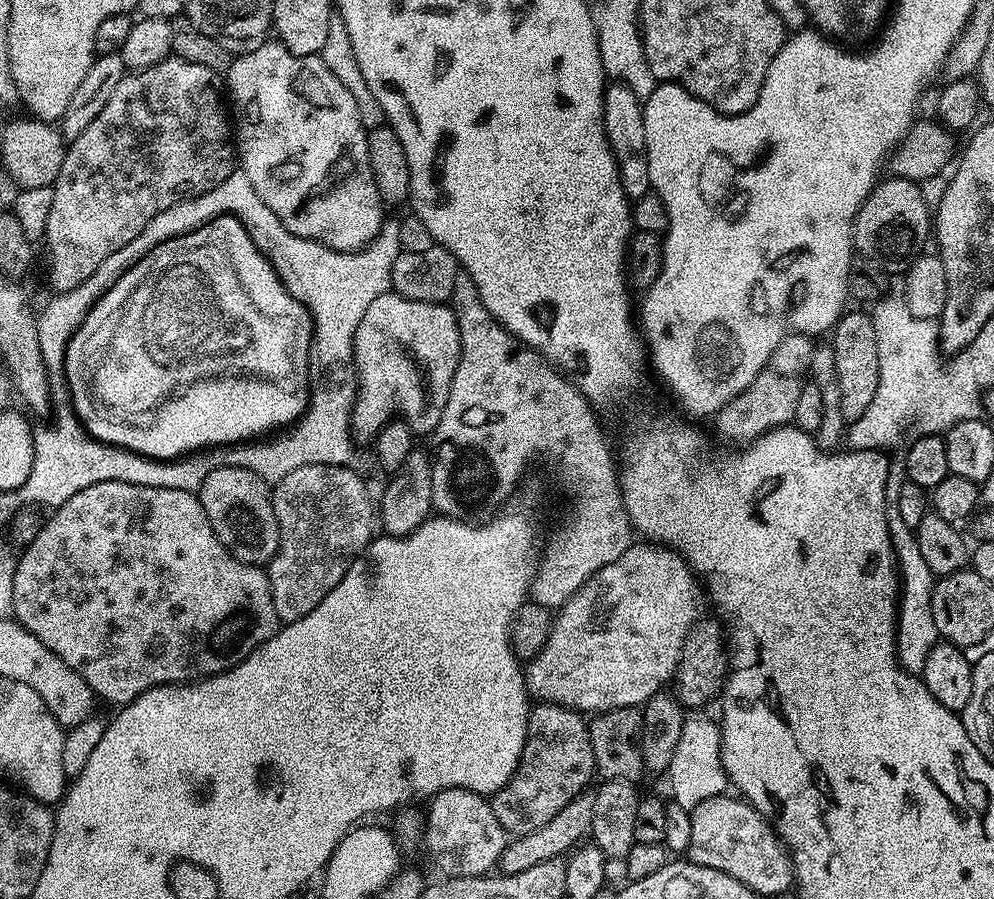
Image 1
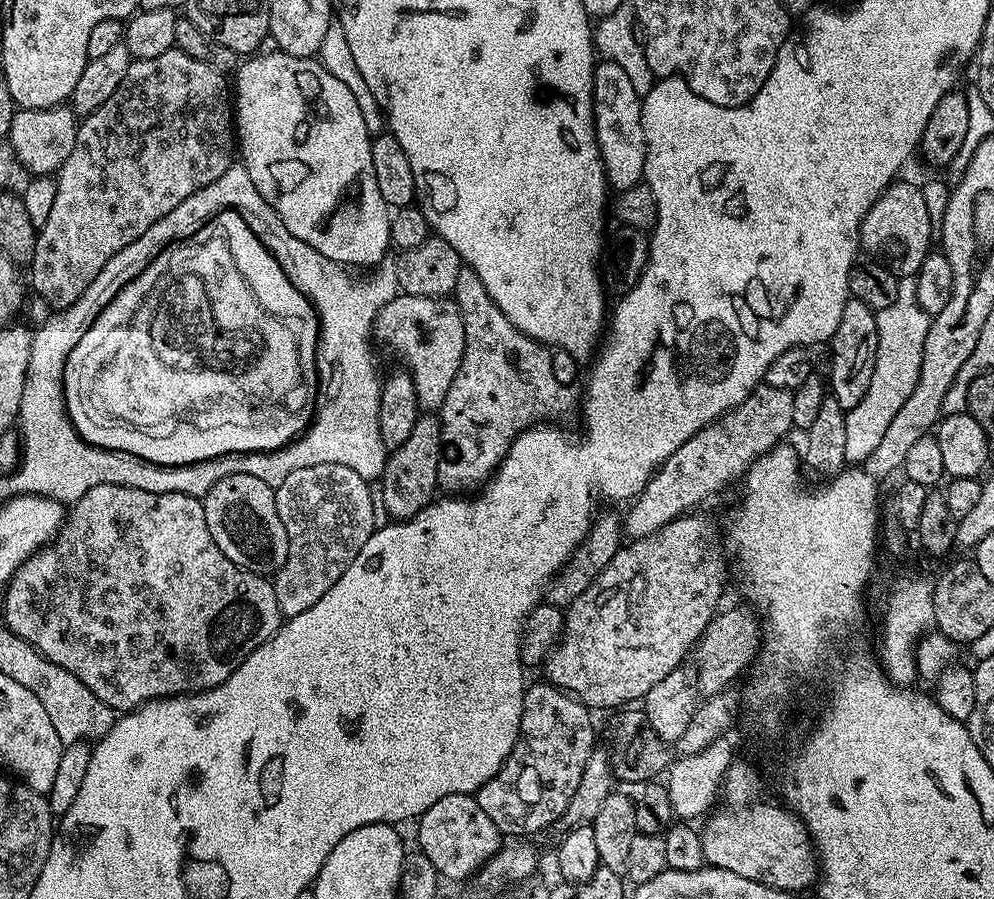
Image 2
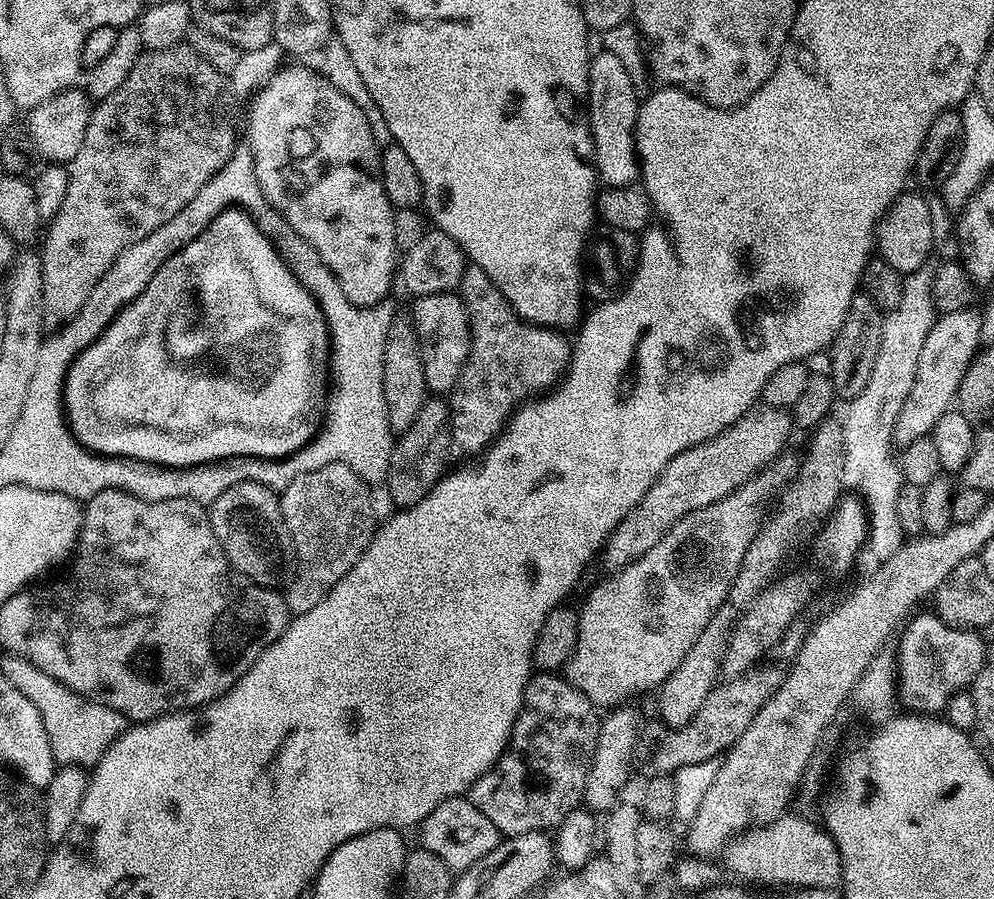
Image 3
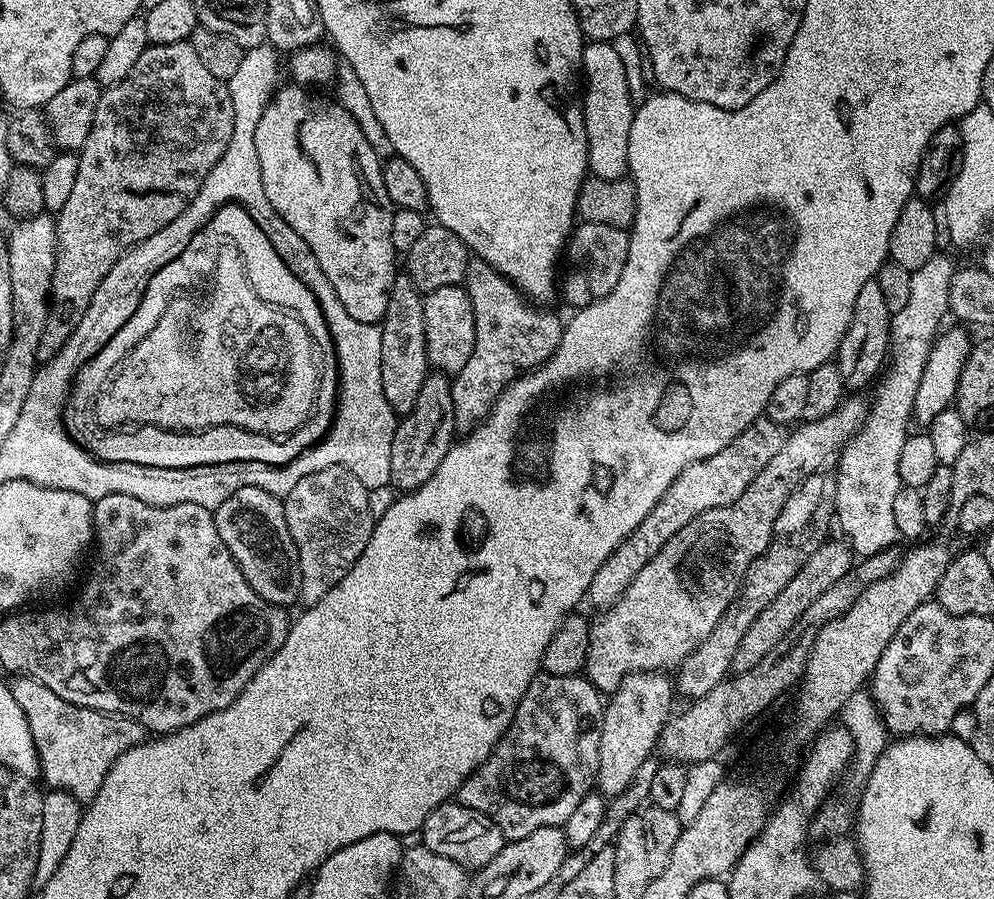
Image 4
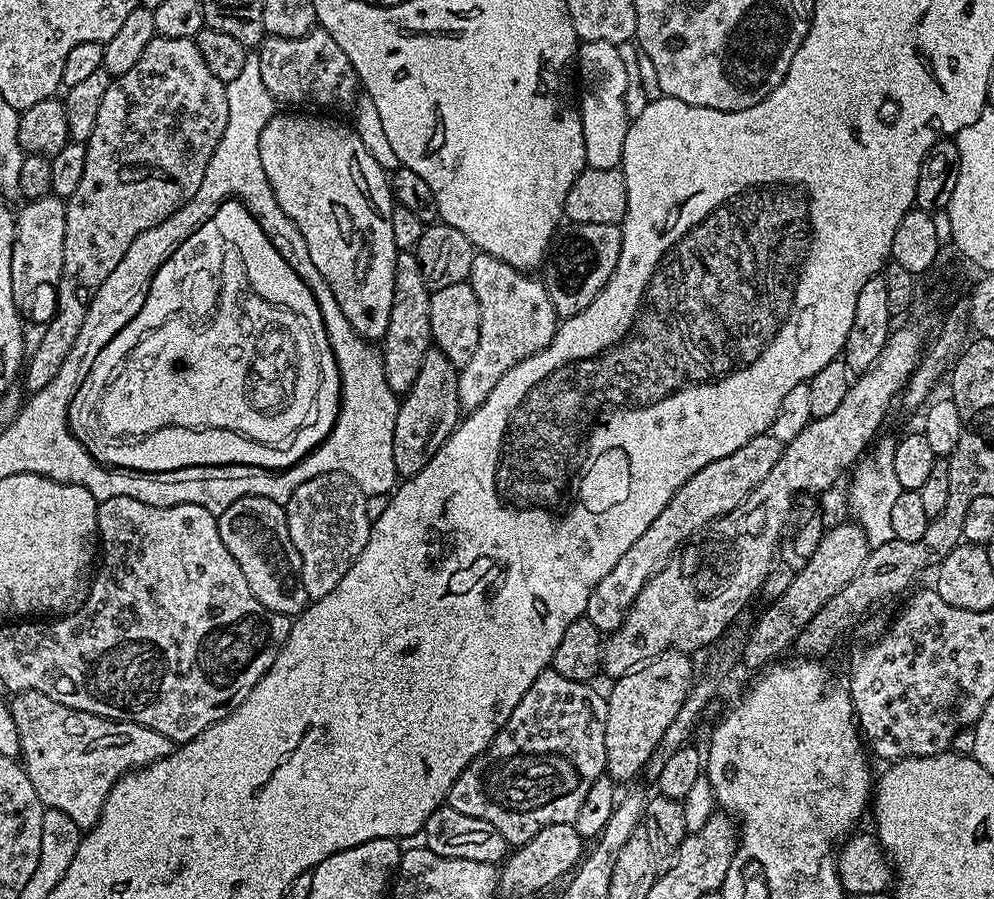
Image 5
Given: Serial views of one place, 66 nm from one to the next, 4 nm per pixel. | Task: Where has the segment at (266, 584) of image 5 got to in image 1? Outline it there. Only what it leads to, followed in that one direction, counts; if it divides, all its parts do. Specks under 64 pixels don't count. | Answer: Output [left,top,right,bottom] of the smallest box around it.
[198,462,279,566]

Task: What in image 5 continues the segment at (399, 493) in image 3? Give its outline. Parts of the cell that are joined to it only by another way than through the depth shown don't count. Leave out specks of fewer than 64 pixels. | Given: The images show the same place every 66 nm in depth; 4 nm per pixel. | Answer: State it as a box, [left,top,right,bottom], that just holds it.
[394,348,462,478]

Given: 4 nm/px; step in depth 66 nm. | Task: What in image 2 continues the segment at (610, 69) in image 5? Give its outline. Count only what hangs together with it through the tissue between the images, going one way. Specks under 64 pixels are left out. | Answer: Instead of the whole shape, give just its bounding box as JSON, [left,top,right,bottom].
[592,59,646,193]

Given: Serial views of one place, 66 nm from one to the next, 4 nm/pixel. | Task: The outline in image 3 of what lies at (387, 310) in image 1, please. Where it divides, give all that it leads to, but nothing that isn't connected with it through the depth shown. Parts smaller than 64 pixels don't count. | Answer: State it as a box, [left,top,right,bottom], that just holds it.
[410,292,472,394]

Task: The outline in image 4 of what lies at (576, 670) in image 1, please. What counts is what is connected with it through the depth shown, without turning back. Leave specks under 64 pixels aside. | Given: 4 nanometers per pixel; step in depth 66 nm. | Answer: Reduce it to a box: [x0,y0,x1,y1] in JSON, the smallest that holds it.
[583,395,869,694]

